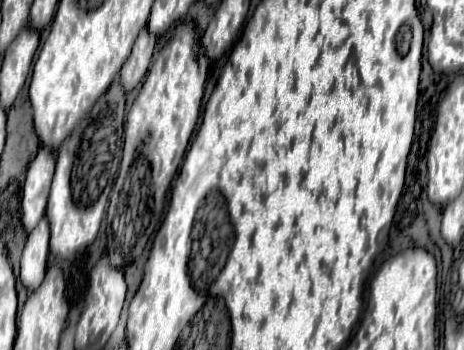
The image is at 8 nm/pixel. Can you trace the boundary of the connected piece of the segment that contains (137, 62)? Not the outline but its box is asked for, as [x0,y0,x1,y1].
[120,30,156,94]

